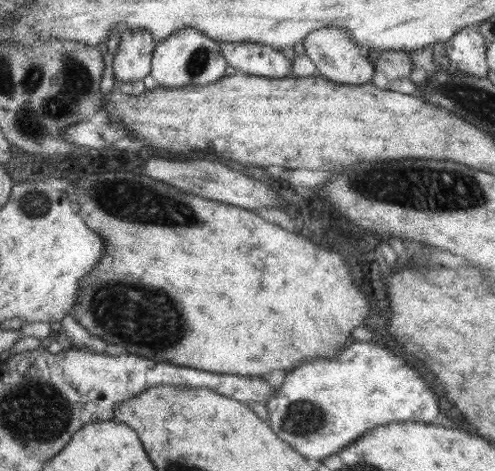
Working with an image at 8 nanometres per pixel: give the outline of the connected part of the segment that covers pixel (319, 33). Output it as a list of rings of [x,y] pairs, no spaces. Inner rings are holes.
[[[336,25],[310,31],[302,44],[306,50],[305,54],[318,68],[319,75],[325,79],[340,84],[362,85],[370,82],[375,74],[374,66],[363,50],[348,37],[348,31],[344,31],[344,29],[336,27]]]

